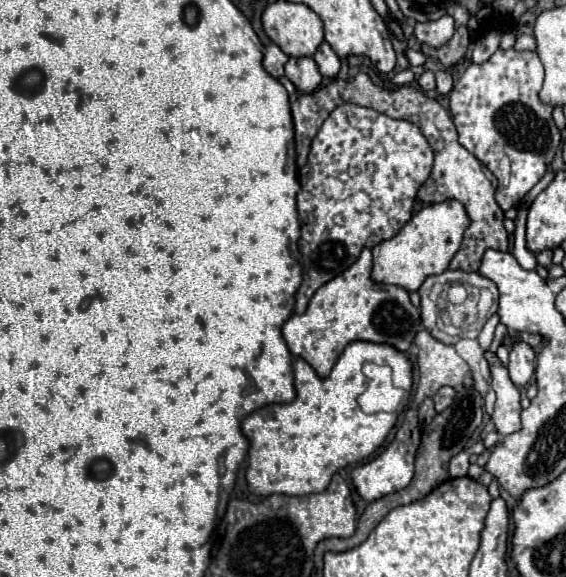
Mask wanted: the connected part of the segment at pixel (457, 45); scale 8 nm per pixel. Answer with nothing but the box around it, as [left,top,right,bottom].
[421,27,469,67]

